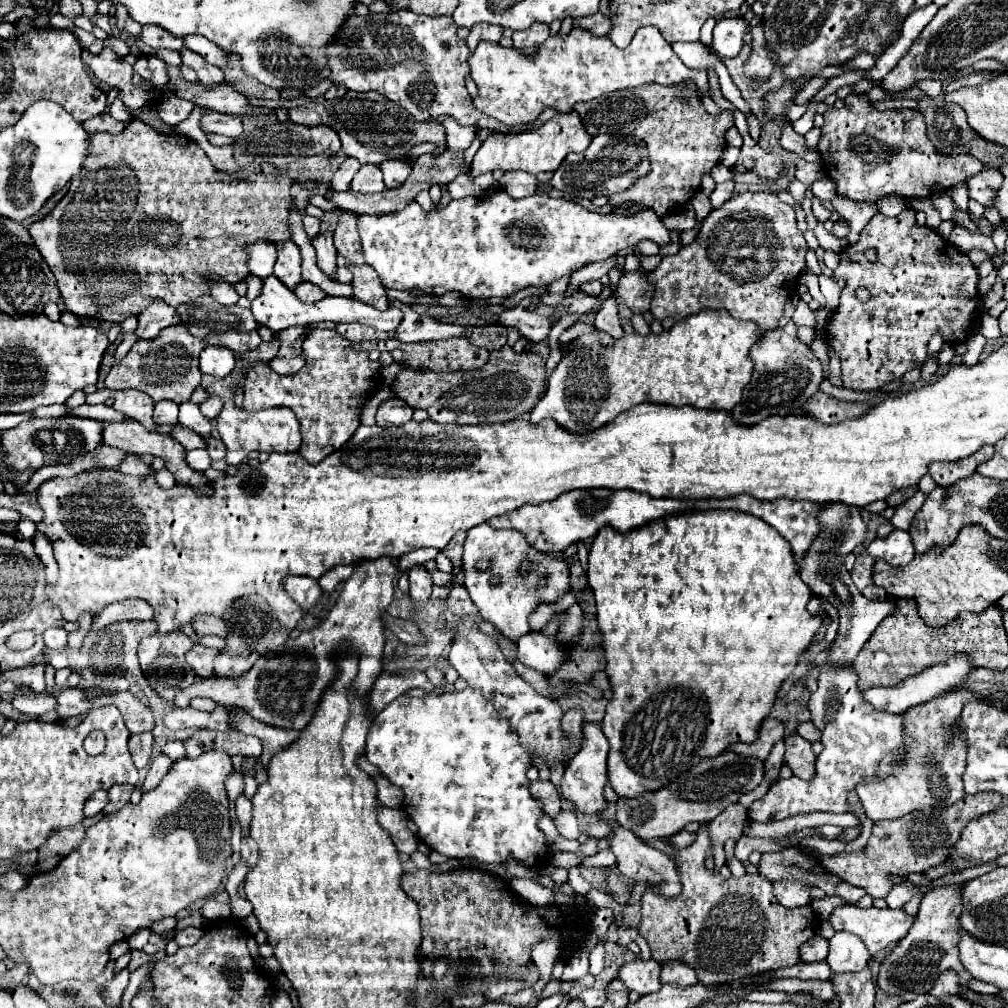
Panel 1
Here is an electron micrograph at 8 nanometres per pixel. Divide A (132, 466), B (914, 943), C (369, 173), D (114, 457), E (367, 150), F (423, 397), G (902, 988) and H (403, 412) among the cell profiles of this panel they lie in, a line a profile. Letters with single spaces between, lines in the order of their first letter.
A
B G
C
D
E
F
H

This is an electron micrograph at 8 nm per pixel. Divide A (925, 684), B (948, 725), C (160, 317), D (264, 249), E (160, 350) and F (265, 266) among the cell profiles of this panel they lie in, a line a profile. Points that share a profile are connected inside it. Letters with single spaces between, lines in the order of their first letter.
A
B
C
D F
E

